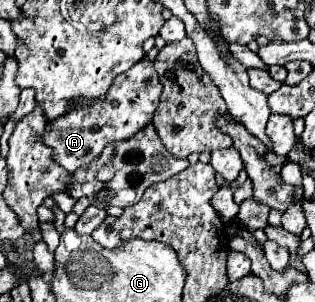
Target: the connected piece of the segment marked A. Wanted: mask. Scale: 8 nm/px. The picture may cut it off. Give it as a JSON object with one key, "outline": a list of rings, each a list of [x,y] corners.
{"outline":[[[141,59],[129,71],[115,79],[103,103],[87,103],[77,99],[71,103],[71,107],[67,107],[67,113],[63,117],[49,121],[43,143],[53,147],[53,159],[63,169],[73,173],[79,167],[89,167],[103,153],[103,147],[107,147],[107,143],[131,139],[131,135],[137,135],[151,121],[161,93],[163,87],[159,83],[159,77],[155,75],[153,63],[149,59]]]}

